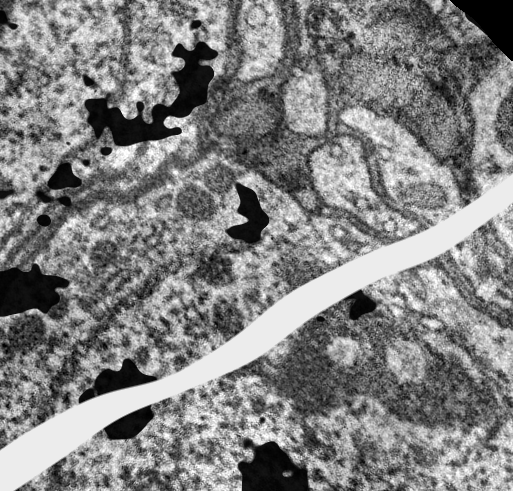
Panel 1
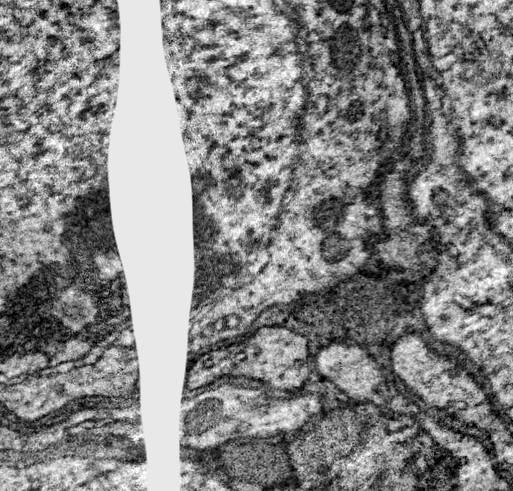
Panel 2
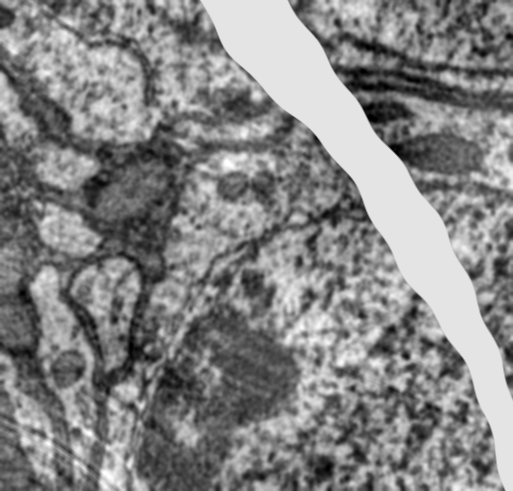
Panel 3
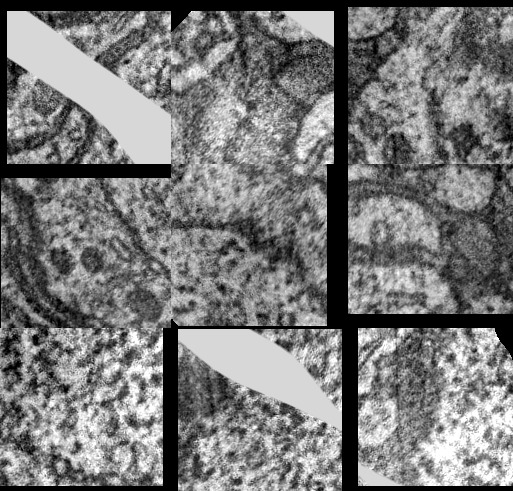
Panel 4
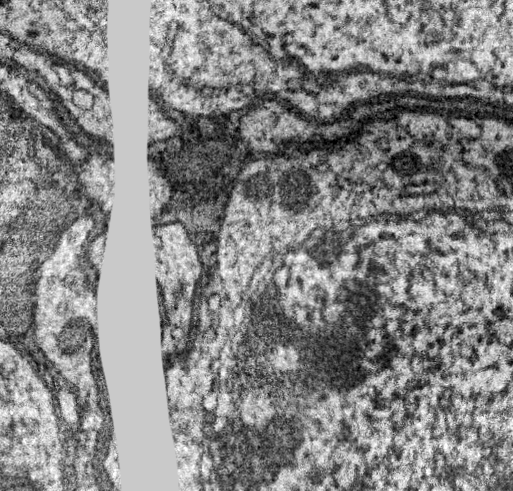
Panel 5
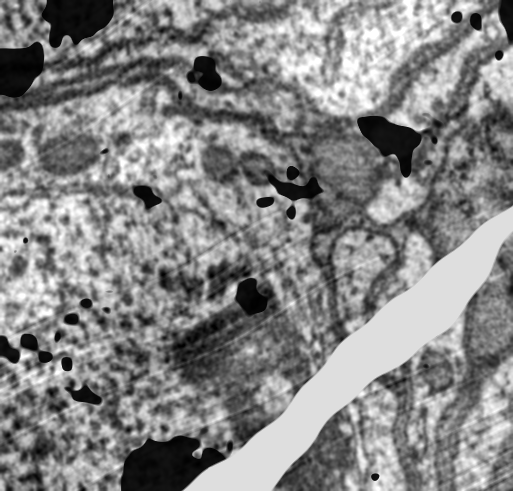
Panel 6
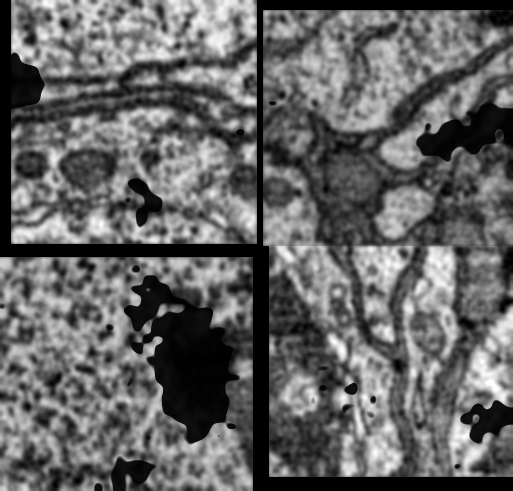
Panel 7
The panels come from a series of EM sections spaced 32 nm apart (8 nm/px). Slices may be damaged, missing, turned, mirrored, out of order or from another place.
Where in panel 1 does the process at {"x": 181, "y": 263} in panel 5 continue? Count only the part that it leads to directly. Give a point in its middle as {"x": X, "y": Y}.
{"x": 342, "y": 179}

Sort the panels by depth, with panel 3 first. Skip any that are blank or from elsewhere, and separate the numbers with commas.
3, 6, 7, 2, 4, 1, 5

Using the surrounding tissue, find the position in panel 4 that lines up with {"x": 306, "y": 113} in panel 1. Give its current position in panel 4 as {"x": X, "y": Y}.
{"x": 471, "y": 192}

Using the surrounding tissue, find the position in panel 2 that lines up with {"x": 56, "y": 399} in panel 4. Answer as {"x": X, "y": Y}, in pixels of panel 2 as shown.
{"x": 221, "y": 38}

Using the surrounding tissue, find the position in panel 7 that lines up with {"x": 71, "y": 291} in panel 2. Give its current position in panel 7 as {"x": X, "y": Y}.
{"x": 283, "y": 393}

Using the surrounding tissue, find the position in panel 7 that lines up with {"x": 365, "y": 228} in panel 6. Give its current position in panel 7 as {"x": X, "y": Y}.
{"x": 378, "y": 245}

